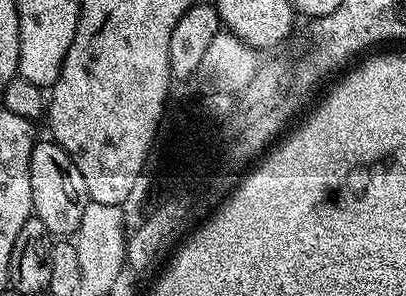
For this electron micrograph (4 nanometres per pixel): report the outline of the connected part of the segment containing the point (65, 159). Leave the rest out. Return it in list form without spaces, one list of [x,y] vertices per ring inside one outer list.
[[[52,139],[34,143],[31,150],[31,198],[33,215],[39,217],[43,226],[54,237],[69,238],[74,235],[83,219],[84,207],[90,201],[83,174],[75,167],[75,162]]]

